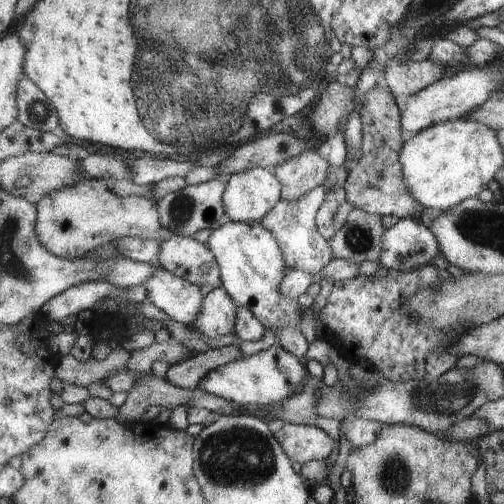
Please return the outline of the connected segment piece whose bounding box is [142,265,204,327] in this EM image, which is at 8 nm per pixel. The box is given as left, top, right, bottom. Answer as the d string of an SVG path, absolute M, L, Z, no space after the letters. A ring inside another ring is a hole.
M156 265L156 272L146 280L142 282L142 285L146 289L147 299L158 306L162 311L166 312L172 320L185 324L190 327L196 318L200 316L202 312L202 296L201 286L192 284L190 281L184 280L182 277L176 276L171 272L168 272L161 265Z

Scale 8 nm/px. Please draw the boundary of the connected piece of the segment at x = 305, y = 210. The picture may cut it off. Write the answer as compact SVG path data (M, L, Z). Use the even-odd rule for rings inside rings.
M321 185L298 200L280 200L273 210L260 220L262 226L276 236L276 240L282 248L282 254L284 254L284 262L292 270L296 268L296 270L304 270L308 274L316 274L333 259L330 243L320 234L315 221L327 190L324 185Z

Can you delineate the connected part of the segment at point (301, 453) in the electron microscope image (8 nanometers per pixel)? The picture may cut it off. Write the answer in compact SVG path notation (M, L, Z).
M285 424L274 433L290 460L304 464L314 460L325 460L331 452L338 450L338 442L316 425Z

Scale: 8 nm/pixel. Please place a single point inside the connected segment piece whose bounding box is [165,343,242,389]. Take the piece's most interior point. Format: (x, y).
(187, 373)

